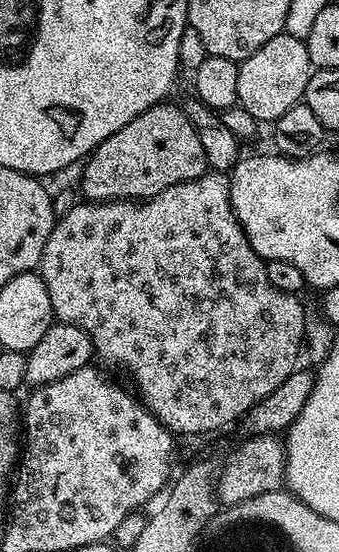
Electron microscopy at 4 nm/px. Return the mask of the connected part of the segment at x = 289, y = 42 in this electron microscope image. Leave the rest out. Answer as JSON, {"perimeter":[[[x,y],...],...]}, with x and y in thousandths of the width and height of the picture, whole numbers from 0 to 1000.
{"perimeter":[[[841,60],[808,65],[808,72],[785,72],[785,80],[773,80],[749,101],[705,114],[705,123],[702,190],[737,203],[767,225],[808,225],[832,203],[876,192],[926,132],[906,74]]]}

